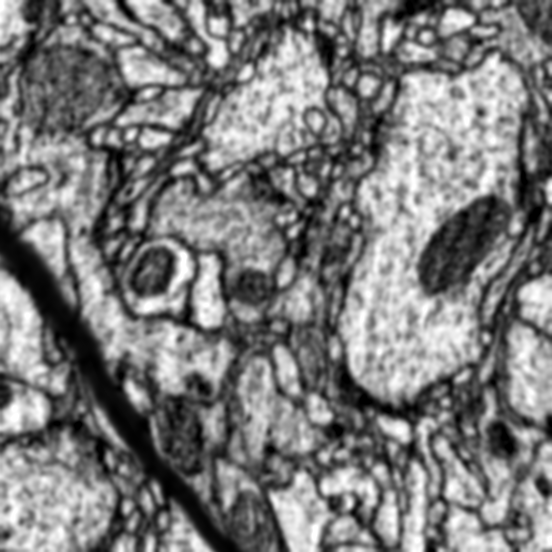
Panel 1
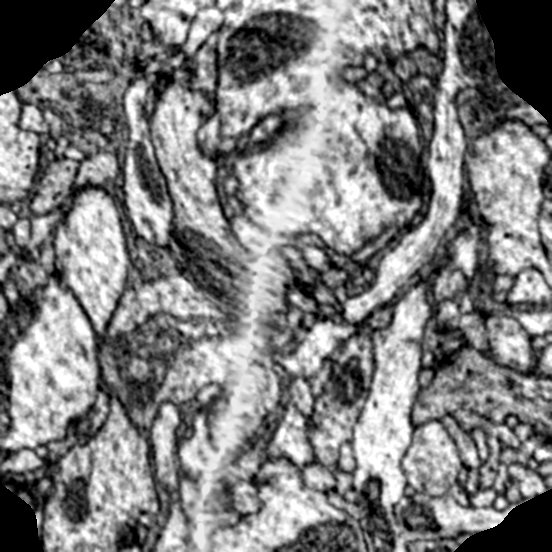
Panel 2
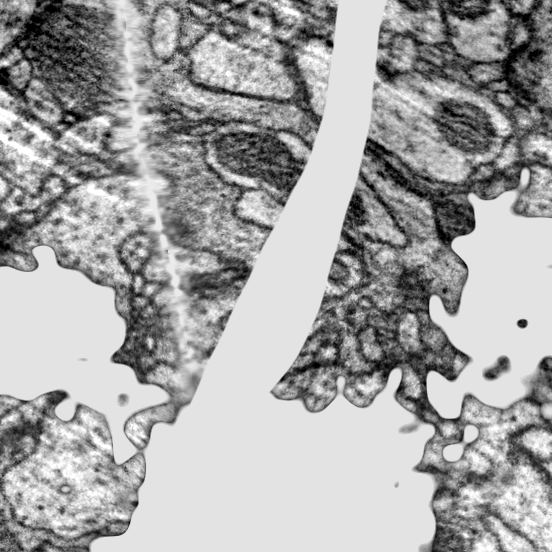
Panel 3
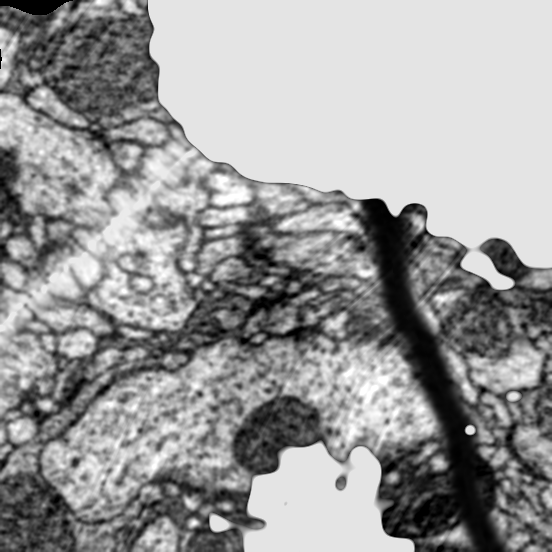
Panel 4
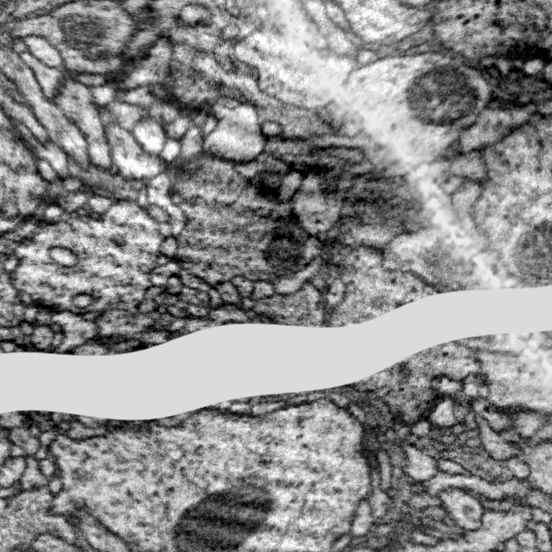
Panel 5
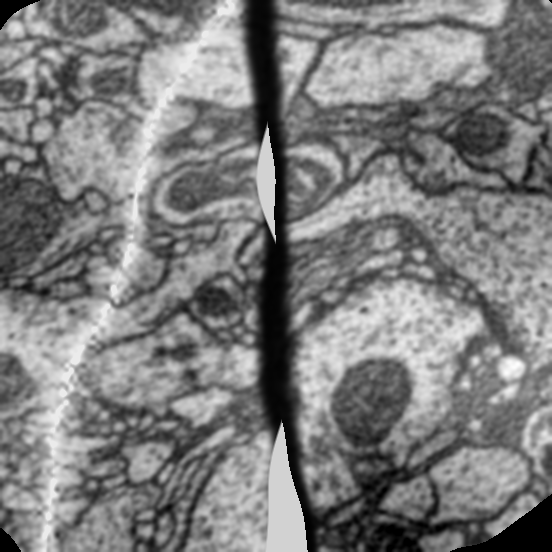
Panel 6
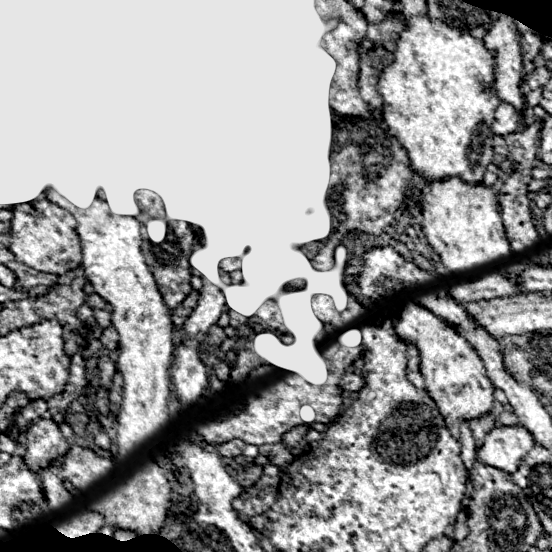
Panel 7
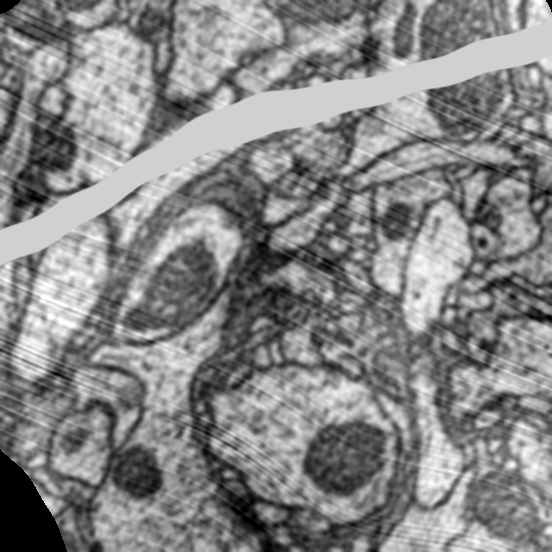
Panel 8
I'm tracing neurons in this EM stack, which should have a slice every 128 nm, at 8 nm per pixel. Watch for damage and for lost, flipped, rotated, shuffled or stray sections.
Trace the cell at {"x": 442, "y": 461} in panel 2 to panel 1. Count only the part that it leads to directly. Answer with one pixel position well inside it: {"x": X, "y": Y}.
{"x": 370, "y": 84}

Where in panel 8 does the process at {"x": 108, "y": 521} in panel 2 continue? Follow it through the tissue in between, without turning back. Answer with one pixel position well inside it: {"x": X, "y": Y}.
{"x": 218, "y": 17}

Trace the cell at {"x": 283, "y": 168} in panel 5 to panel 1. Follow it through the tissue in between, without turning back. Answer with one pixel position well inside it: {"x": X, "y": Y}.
{"x": 143, "y": 205}

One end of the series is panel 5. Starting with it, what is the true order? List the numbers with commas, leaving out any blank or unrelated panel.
5, 1, 3, 4, 6, 8, 7, 2

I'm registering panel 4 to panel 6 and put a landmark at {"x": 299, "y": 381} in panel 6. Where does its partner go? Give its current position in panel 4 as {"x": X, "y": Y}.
{"x": 262, "y": 369}

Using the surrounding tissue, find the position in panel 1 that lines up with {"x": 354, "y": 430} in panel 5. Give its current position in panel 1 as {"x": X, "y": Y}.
{"x": 366, "y": 373}

